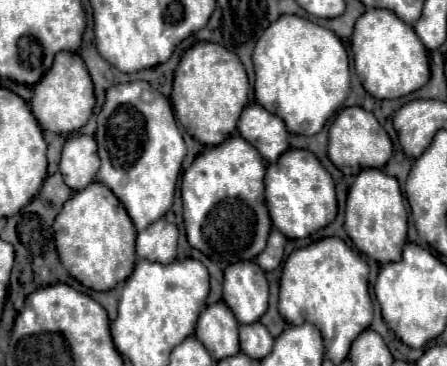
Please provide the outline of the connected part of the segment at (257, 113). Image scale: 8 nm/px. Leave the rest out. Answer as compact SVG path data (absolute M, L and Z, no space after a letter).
M252 103L242 111L238 121L240 135L258 149L258 153L268 161L274 163L278 157L290 147L288 145L288 129L280 117L266 111L262 105Z

